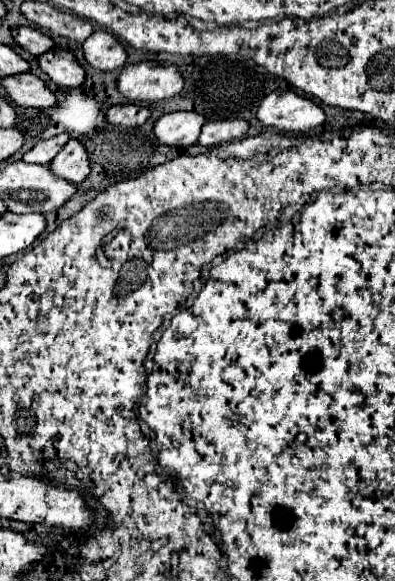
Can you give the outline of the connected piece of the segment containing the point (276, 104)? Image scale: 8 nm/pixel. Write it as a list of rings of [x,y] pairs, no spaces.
[[[291,90],[271,92],[265,96],[257,110],[257,118],[265,126],[285,132],[307,132],[325,122],[325,114],[315,102]]]

